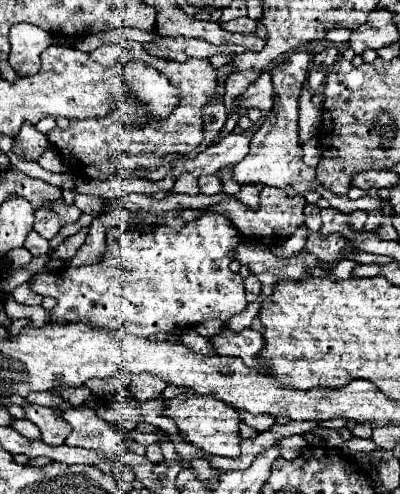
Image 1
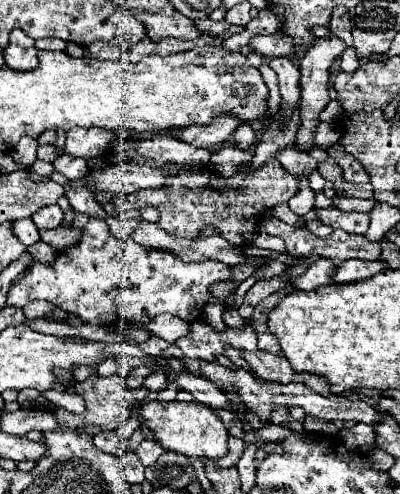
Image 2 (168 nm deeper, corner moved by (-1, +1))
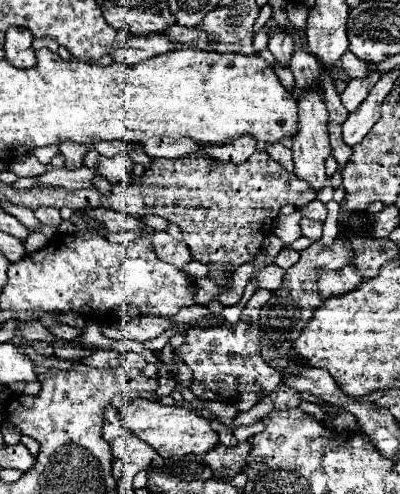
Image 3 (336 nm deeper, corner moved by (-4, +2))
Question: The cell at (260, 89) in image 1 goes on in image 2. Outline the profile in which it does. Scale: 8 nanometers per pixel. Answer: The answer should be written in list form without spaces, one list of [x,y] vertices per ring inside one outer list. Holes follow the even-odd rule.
[[[218,115],[218,119],[214,119],[214,123],[202,127],[202,125],[194,125],[194,127],[186,127],[182,131],[182,141],[192,143],[194,147],[214,147],[218,143],[226,143],[232,139],[232,133],[236,131],[236,127],[242,123],[242,119],[234,119],[232,115]]]

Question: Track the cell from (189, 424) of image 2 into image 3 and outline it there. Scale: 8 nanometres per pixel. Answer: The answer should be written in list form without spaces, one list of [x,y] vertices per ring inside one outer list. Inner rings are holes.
[[[137,398],[129,402],[127,406],[123,406],[119,410],[119,416],[121,416],[123,428],[129,434],[135,434],[139,440],[143,440],[153,450],[157,450],[157,454],[163,458],[185,456],[185,454],[203,456],[207,450],[211,450],[219,442],[217,434],[209,426],[209,420],[181,406],[165,406],[161,402],[149,402],[145,398]]]

